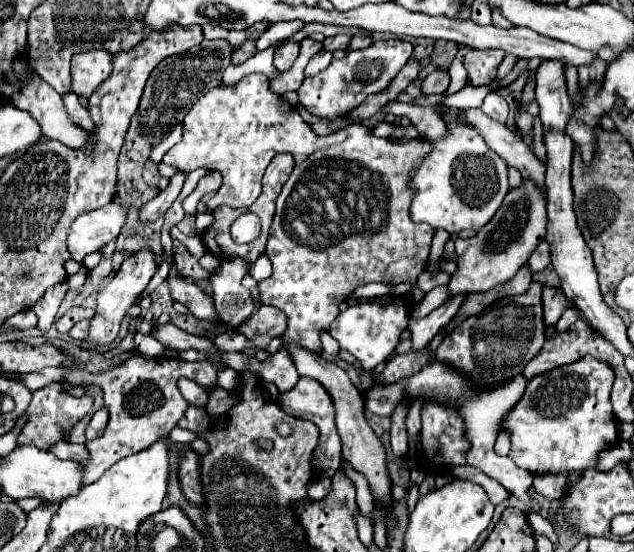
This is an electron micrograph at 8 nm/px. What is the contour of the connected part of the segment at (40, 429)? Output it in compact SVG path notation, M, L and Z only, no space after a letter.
M47 384L41 390L37 390L33 394L33 400L27 408L29 420L25 424L25 428L19 434L19 444L33 444L41 450L49 450L49 446L57 440L63 440L63 430L71 430L71 426L79 420L85 418L87 412L93 408L93 398L91 396L71 396L67 392L63 392L61 384Z

